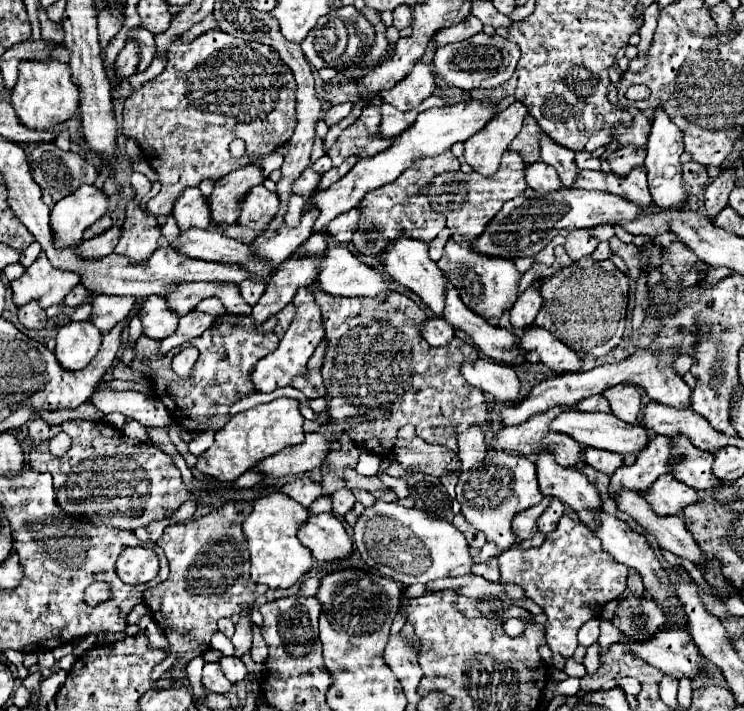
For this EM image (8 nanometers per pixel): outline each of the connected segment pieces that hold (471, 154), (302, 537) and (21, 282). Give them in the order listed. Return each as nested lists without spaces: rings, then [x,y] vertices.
[[[514,102],[504,112],[498,112],[480,132],[464,142],[464,158],[472,166],[472,170],[484,176],[496,174],[502,154],[522,130],[522,120],[526,114],[526,106]]]
[[[312,514],[310,520],[300,528],[298,540],[320,564],[344,560],[352,554],[352,540],[334,514]]]
[[[40,252],[36,262],[28,266],[18,280],[10,282],[12,300],[16,306],[36,300],[46,310],[48,306],[60,304],[64,296],[78,284],[78,280],[78,274],[54,268],[48,258],[44,258],[44,252]]]

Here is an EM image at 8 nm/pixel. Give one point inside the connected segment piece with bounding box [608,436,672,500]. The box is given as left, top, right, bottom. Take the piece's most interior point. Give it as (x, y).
(653, 461)

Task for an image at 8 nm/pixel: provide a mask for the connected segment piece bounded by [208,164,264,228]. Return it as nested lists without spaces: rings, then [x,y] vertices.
[[[244,166],[242,170],[234,170],[226,178],[214,184],[214,192],[208,196],[208,204],[212,210],[212,224],[218,228],[226,228],[238,220],[240,214],[240,198],[254,186],[264,182],[264,174],[258,166]]]

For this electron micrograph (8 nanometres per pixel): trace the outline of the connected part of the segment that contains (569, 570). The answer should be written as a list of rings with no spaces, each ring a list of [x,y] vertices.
[[[562,516],[558,528],[546,536],[546,542],[540,548],[512,548],[498,556],[500,582],[520,586],[526,598],[532,598],[542,608],[548,618],[548,646],[564,658],[574,656],[574,650],[578,648],[576,634],[582,624],[596,618],[604,604],[626,590],[628,568],[614,562],[606,552],[599,551],[599,546],[601,541],[585,524],[576,518]]]

